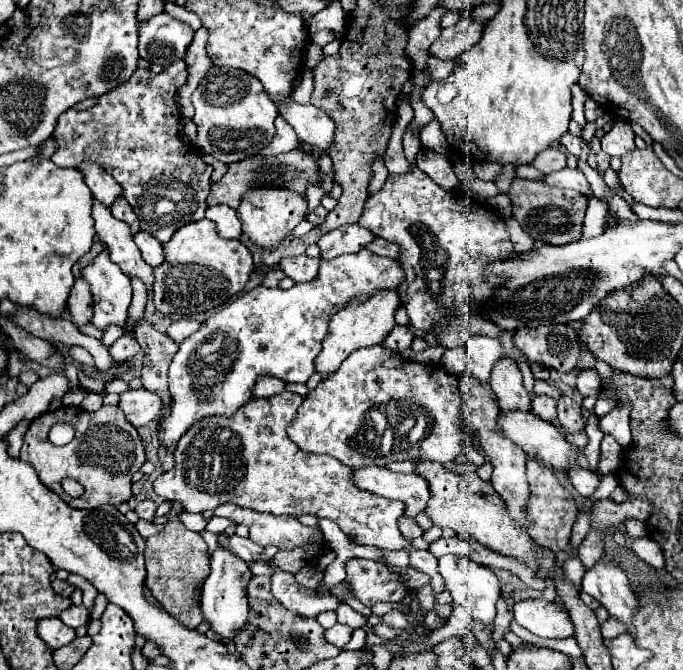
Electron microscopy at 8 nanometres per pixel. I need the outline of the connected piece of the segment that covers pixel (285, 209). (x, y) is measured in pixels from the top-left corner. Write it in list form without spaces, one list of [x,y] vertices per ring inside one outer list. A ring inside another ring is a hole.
[[[258,188],[250,190],[250,194],[240,202],[238,216],[242,220],[242,232],[262,250],[274,250],[282,244],[282,240],[300,224],[306,216],[306,198],[294,194],[290,190],[274,190],[274,188]]]

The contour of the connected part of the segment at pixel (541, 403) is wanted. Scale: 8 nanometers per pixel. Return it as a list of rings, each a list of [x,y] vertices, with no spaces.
[[[534,396],[532,398],[532,414],[546,420],[546,422],[554,422],[558,416],[556,400],[548,398],[548,396]]]

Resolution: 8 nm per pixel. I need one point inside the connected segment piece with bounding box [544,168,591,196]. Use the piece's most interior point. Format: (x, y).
(567, 178)

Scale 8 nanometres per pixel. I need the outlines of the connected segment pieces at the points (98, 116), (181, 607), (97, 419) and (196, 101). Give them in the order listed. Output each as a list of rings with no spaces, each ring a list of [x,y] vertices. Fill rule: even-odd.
[[[178,60],[166,66],[160,74],[152,74],[150,70],[138,68],[130,76],[130,80],[98,96],[96,104],[90,110],[78,112],[74,108],[68,108],[58,118],[58,124],[54,130],[58,150],[52,156],[52,160],[58,166],[78,166],[82,160],[88,160],[88,158],[92,162],[98,162],[122,186],[126,200],[130,202],[130,206],[134,208],[140,220],[140,228],[152,234],[154,238],[158,238],[160,242],[168,242],[174,230],[178,230],[178,226],[204,218],[206,198],[210,194],[212,166],[204,164],[198,152],[186,146],[178,134],[180,110],[176,104],[176,96],[180,88],[186,84],[186,80],[188,80],[188,66],[184,60]]]
[[[156,534],[146,540],[146,586],[152,590],[154,598],[158,598],[164,610],[174,616],[182,626],[194,630],[202,622],[200,604],[194,602],[194,590],[204,578],[210,574],[206,542],[200,534]]]
[[[62,406],[60,410],[38,416],[24,436],[20,458],[30,462],[42,484],[62,494],[62,500],[72,508],[100,508],[104,504],[118,506],[120,502],[128,502],[132,498],[134,468],[142,468],[146,462],[144,444],[118,406],[102,406],[98,412]],[[58,422],[66,422],[76,430],[74,440],[66,446],[54,446],[48,440],[48,430]],[[64,478],[76,478],[84,486],[84,494],[78,498],[68,496],[60,486]]]
[[[212,66],[210,74],[202,78],[192,94],[192,106],[196,108],[194,122],[198,126],[196,146],[224,164],[238,162],[260,152],[276,134],[274,118],[278,116],[278,108],[270,102],[260,80],[252,74]]]

